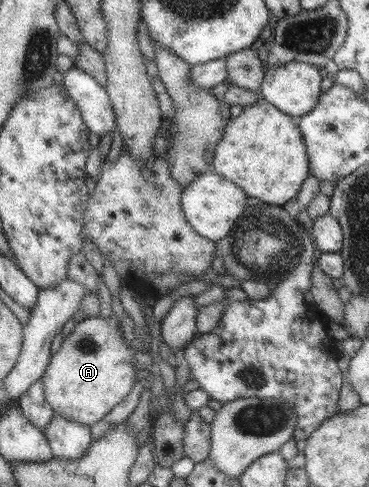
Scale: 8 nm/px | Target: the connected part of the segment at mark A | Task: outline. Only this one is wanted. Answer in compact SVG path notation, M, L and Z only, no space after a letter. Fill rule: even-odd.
M85 317L76 322L72 333L63 336L58 351L49 357L49 364L42 375L44 397L53 413L59 413L69 420L82 425L93 426L101 420L110 408L119 404L131 392L136 379L134 351L125 344L122 329L118 327L115 318Z

